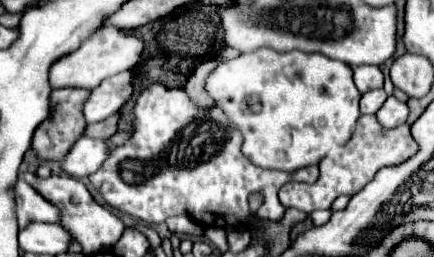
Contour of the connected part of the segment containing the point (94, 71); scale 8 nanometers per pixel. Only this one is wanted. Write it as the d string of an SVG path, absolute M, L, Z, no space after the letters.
M107 25L101 31L93 33L89 39L85 39L85 43L81 43L77 51L73 51L71 55L63 55L61 59L57 59L57 63L53 63L53 67L49 67L49 85L53 89L61 89L61 87L93 89L103 79L131 69L139 61L141 53L143 53L143 41L139 37L127 35Z

